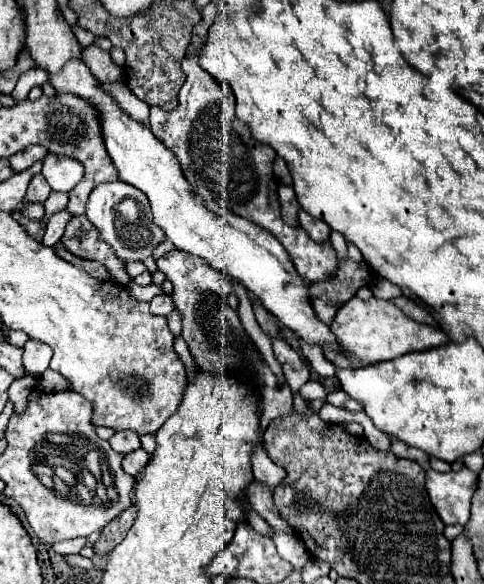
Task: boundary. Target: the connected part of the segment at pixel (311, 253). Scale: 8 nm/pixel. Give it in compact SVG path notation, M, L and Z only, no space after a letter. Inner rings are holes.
M197 54L183 60L183 72L187 74L187 80L179 92L179 108L165 112L151 106L149 124L153 134L179 158L181 170L191 182L191 188L203 198L211 212L217 210L219 202L225 210L271 232L283 244L295 270L307 284L331 278L337 270L337 254L331 242L313 242L301 226L293 228L283 222L277 202L277 182L273 176L273 160L277 154L269 146L251 138L249 126L237 120L233 92L201 70Z

